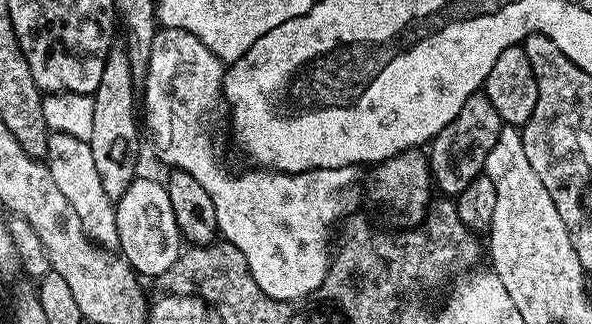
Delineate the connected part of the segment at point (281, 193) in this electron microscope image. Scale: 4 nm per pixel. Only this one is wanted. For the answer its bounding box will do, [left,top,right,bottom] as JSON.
[141,27,361,301]

